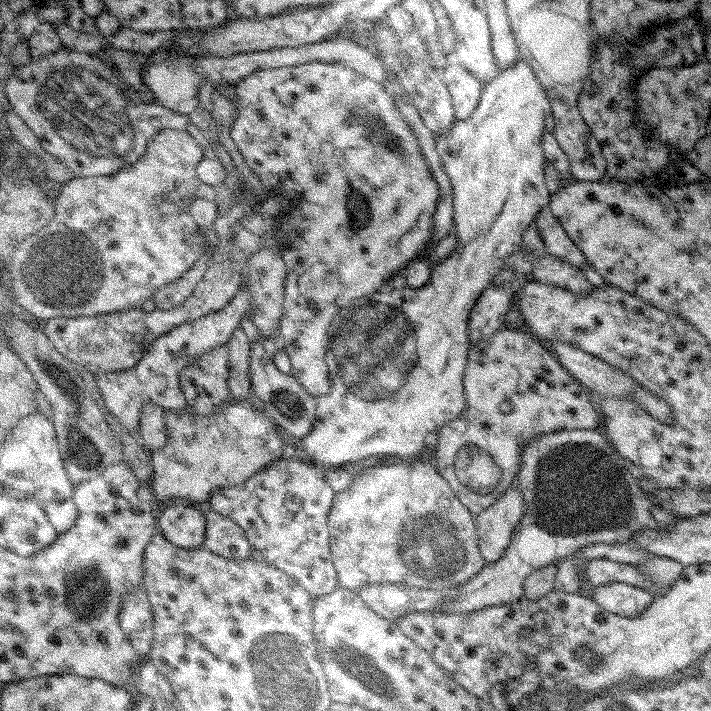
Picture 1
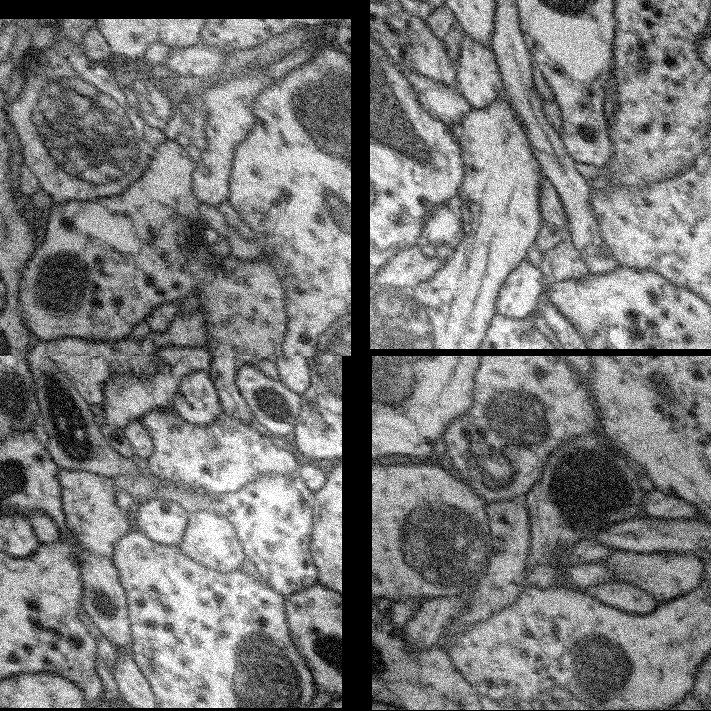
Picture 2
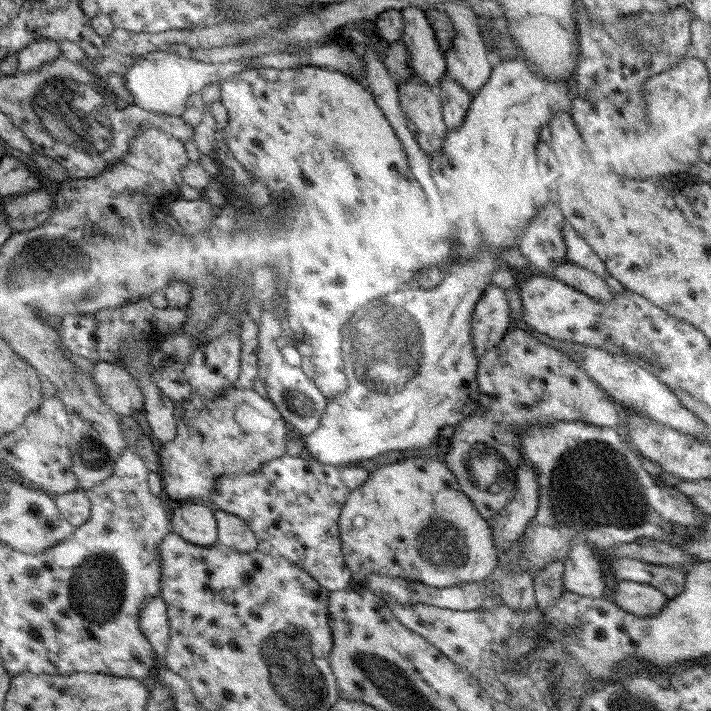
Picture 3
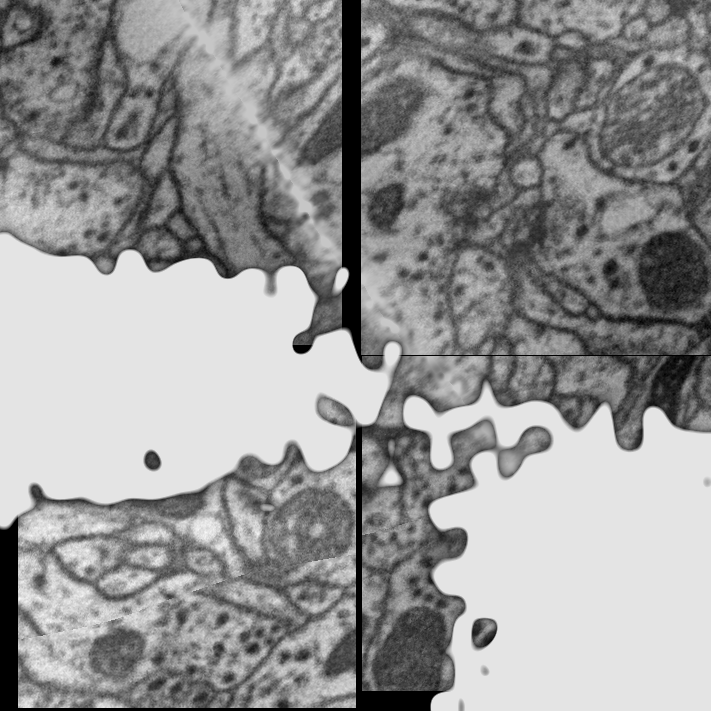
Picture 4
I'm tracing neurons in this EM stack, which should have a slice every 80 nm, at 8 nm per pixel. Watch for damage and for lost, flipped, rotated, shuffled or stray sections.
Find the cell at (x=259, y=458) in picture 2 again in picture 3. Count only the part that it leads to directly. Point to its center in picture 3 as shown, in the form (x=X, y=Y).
(x=236, y=433)

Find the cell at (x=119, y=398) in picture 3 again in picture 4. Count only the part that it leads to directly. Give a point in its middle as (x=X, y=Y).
(x=581, y=370)

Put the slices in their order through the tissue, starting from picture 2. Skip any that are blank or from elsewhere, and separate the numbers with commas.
2, 4, 1, 3

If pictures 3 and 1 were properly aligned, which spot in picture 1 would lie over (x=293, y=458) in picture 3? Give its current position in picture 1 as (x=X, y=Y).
(x=283, y=461)

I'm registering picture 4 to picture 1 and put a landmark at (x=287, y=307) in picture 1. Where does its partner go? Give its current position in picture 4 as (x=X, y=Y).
(x=452, y=311)

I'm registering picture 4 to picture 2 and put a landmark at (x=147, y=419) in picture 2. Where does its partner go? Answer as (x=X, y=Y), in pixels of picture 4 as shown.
(x=579, y=406)

